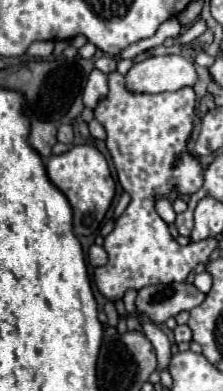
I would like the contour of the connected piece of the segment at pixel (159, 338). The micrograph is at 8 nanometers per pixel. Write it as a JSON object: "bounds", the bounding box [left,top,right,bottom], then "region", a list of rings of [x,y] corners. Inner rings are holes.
{"bounds":[143,322,171,370],"region":[[[143,322],[143,334],[151,340],[153,348],[155,348],[155,354],[157,354],[157,370],[165,370],[169,366],[169,360],[171,360],[171,342],[169,338],[159,330],[159,326],[151,324],[151,322]]]}

